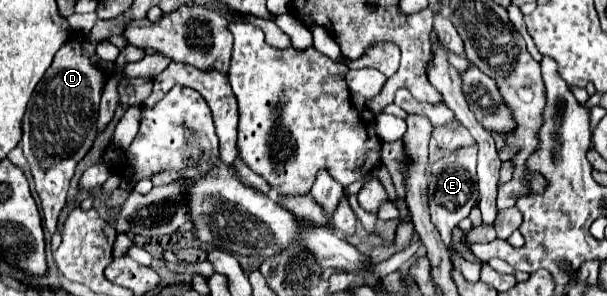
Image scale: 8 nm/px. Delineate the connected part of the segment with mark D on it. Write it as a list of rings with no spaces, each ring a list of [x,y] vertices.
[[[76,34],[56,52],[52,66],[38,82],[22,120],[20,146],[24,148],[24,156],[30,164],[42,206],[44,226],[50,234],[56,232],[58,216],[66,204],[66,192],[74,176],[74,168],[96,140],[94,124],[98,118],[104,74],[82,56],[82,40],[84,38]]]

